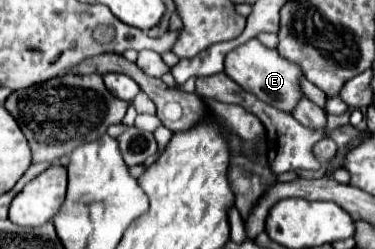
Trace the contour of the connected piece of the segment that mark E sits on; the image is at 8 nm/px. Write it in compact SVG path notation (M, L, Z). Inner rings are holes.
M250 39L244 45L232 49L226 55L226 69L224 73L236 81L244 91L254 93L260 101L274 105L280 111L292 113L294 107L298 105L298 101L304 97L302 87L300 87L300 77L302 77L302 69L296 63L290 63L288 59L280 57L280 53L276 49L268 49L266 45L262 45L258 39Z

